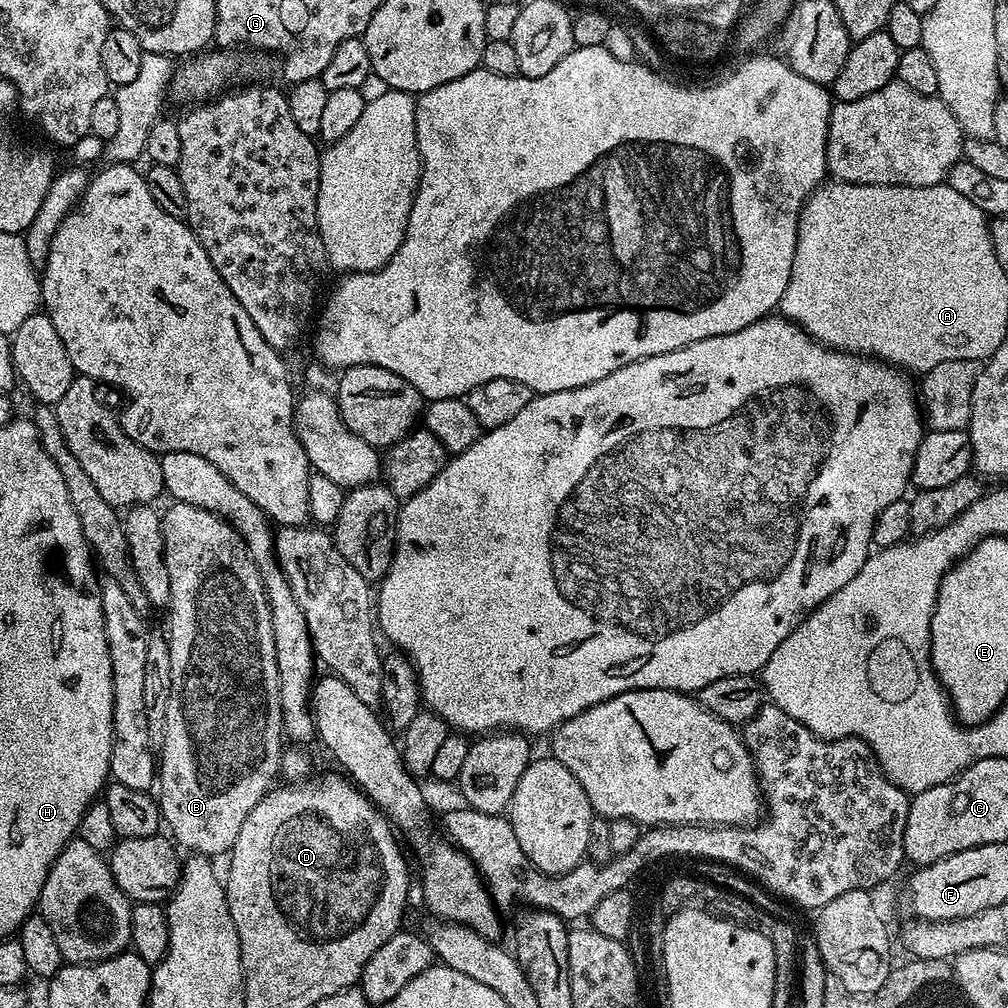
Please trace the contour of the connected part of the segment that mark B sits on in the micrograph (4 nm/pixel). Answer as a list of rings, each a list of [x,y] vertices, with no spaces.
[[[172,502],[169,503],[169,505],[168,509],[163,509],[162,519],[160,521],[162,534],[164,535],[166,570],[170,574],[170,598],[172,599],[170,613],[172,612],[172,621],[169,622],[168,633],[166,633],[168,649],[170,650],[170,703],[168,703],[166,713],[166,730],[164,731],[164,737],[158,741],[158,803],[163,823],[166,825],[166,828],[169,828],[167,831],[170,833],[171,839],[175,841],[181,849],[189,848],[187,851],[197,856],[217,858],[216,856],[222,855],[221,857],[223,857],[225,854],[231,853],[232,847],[234,846],[234,838],[238,838],[238,830],[242,830],[242,822],[246,822],[246,817],[250,815],[250,810],[254,810],[254,806],[258,806],[258,802],[262,802],[262,798],[273,787],[274,781],[272,781],[272,779],[277,779],[277,776],[280,773],[280,758],[285,751],[286,744],[282,739],[284,723],[282,722],[282,710],[280,709],[278,666],[276,665],[276,655],[274,654],[274,626],[272,625],[272,619],[270,618],[268,599],[264,593],[264,579],[262,579],[260,571],[258,571],[256,564],[252,561],[252,555],[248,553],[248,548],[244,544],[244,539],[236,533],[235,526],[229,524],[227,519],[218,515],[218,513],[211,512],[210,510],[202,510],[198,506],[190,506],[189,504],[182,504],[179,502]]]

